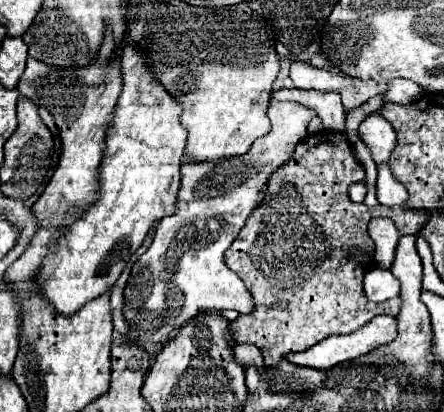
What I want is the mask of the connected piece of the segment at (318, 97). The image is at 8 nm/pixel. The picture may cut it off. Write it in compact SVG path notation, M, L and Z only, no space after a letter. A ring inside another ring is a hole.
M278 90L274 92L276 100L294 100L298 104L304 104L306 108L312 108L322 120L326 120L326 128L334 132L344 132L344 108L340 102L340 96L336 92L316 92L316 90Z

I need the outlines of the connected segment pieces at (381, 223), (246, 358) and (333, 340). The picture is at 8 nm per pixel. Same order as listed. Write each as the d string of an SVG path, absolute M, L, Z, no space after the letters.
M372 218L368 224L370 238L374 240L374 264L382 270L390 270L394 256L396 256L396 246L400 240L400 232L394 226L390 218Z
M236 344L234 346L234 356L236 356L236 362L242 364L242 366L254 364L258 370L264 368L264 362L262 362L260 352L254 346L250 346L250 344Z
M376 316L370 322L366 322L364 326L360 326L356 332L348 335L330 336L328 340L322 340L320 344L312 346L310 350L296 352L296 354L288 356L288 360L292 364L298 364L298 366L310 366L310 368L316 368L316 370L328 370L328 368L332 368L336 364L342 364L346 360L368 354L370 350L378 348L380 344L392 342L394 338L396 338L396 318L394 316Z

